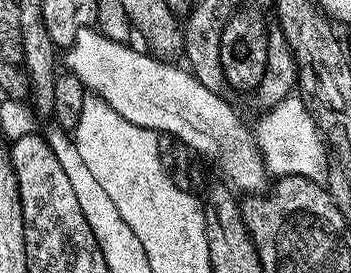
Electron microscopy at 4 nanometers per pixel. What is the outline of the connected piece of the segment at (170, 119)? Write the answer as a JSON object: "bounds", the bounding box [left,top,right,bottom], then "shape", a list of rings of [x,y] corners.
{"bounds":[64,27,271,193],"shape":[[[85,27],[75,37],[75,41],[64,52],[68,74],[77,78],[84,85],[86,92],[98,95],[103,102],[119,117],[131,121],[131,125],[146,127],[162,135],[173,135],[183,141],[190,152],[202,155],[205,159],[214,159],[221,166],[224,178],[238,192],[261,193],[270,186],[271,179],[265,170],[261,150],[257,147],[257,136],[254,128],[241,120],[241,115],[224,99],[224,94],[207,89],[193,76],[193,72],[184,66],[176,67],[176,62],[154,58],[144,50],[136,51],[128,42],[120,43],[108,39],[93,27]]]}

